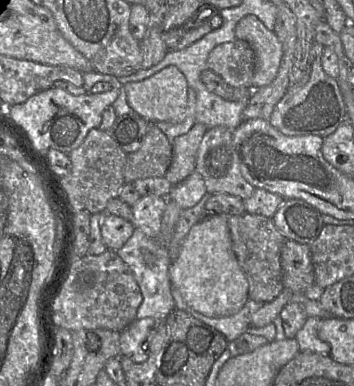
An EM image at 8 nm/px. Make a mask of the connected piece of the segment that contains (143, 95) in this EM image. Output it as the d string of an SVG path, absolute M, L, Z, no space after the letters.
M167 66L142 81L130 82L122 86L128 105L149 123L165 121L179 123L187 115L188 83L184 74L176 66Z

